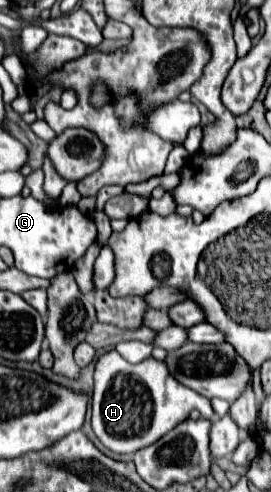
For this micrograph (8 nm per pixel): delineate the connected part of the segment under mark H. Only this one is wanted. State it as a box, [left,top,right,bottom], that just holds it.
[91,350,215,454]

